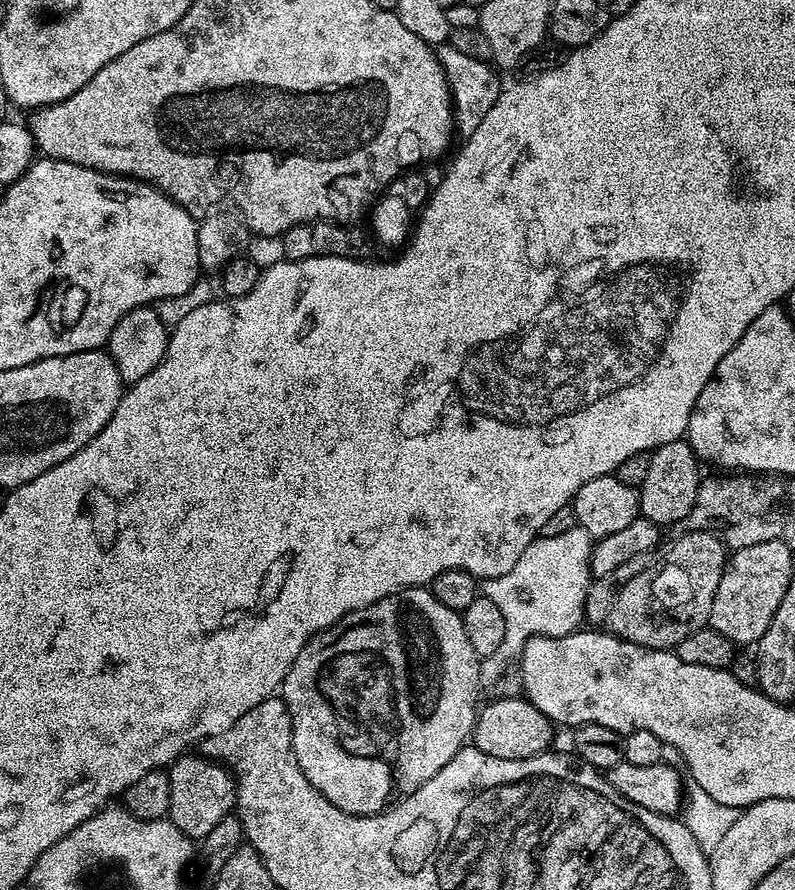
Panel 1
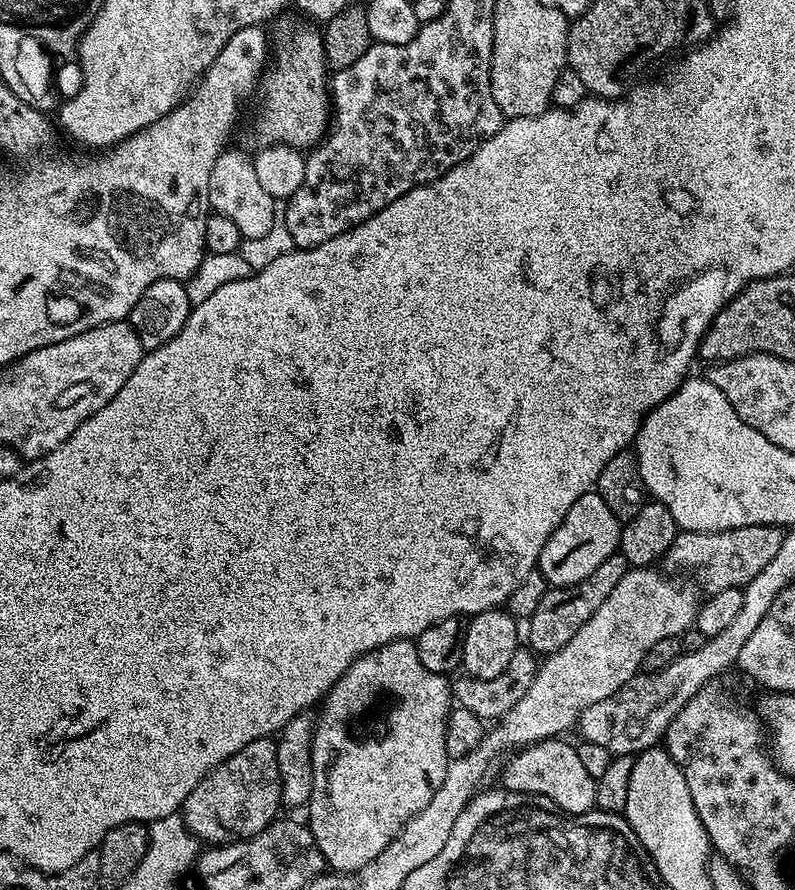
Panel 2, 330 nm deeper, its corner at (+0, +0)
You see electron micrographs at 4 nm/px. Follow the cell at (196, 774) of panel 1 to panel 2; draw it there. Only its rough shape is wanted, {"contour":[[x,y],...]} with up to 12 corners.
{"contour":[[275,739],[240,752],[190,790],[197,841],[257,836],[282,801]]}

